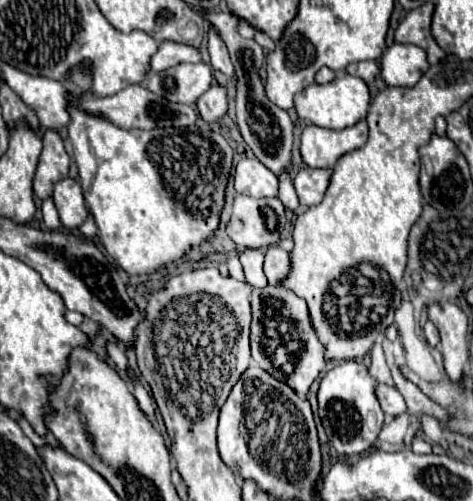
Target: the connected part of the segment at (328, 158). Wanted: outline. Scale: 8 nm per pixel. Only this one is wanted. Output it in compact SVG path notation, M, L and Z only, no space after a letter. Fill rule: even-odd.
M366 119L342 131L308 125L300 137L302 161L310 169L332 169L344 153L362 147L366 139L368 139Z

